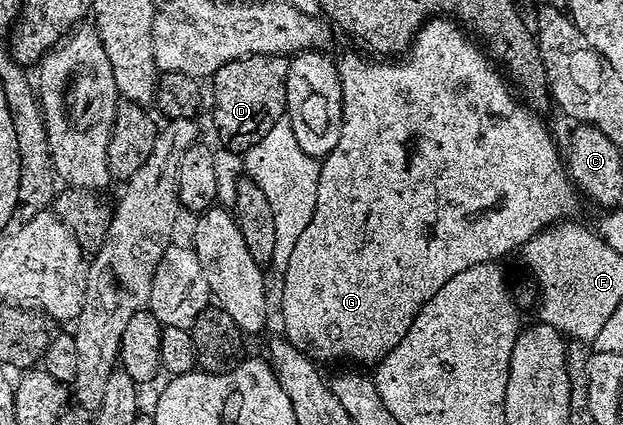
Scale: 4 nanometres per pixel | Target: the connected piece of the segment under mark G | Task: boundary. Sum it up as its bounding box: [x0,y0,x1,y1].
[281,16,575,363]

